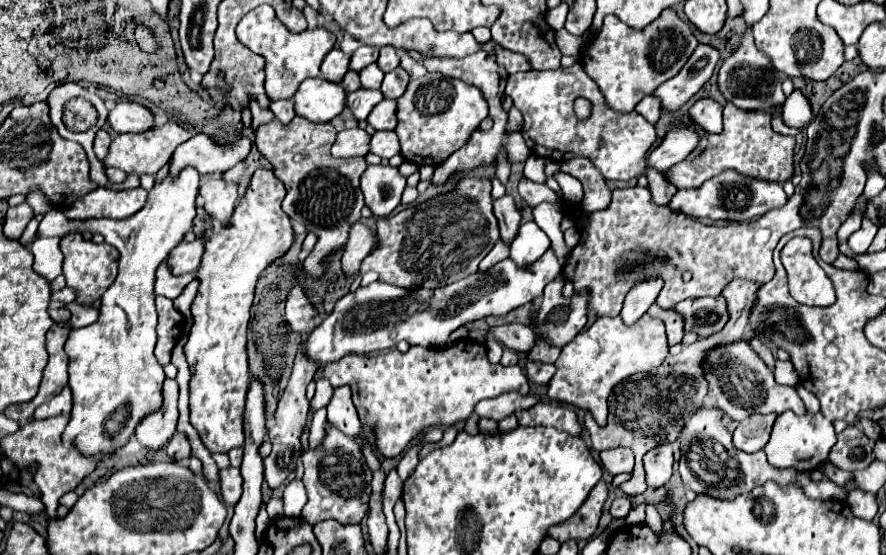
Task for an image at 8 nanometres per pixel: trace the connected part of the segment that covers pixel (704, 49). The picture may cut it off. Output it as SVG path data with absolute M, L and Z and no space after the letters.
M698 45L682 71L660 85L654 95L660 99L660 107L668 113L680 111L690 97L694 97L702 85L712 77L720 53L710 45Z

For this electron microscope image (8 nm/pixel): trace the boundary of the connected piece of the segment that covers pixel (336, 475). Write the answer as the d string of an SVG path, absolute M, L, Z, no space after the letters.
M326 421L326 437L316 449L306 449L302 455L304 485L308 491L308 503L302 509L302 519L318 523L336 519L340 523L358 525L368 511L368 497L372 491L372 471L366 465L360 445Z

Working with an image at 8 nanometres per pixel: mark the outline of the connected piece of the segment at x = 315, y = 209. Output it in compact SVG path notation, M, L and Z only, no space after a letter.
M294 117L288 125L282 125L278 119L272 119L266 125L260 125L256 129L256 147L258 151L272 163L272 171L274 175L286 185L286 197L282 201L282 209L290 219L296 219L298 223L302 223L310 233L314 233L318 237L318 243L314 245L314 249L310 251L310 255L304 259L302 267L304 271L314 277L320 279L326 273L324 267L324 259L334 255L336 251L340 251L346 245L348 239L348 231L354 223L358 223L362 219L360 211L364 207L364 197L360 191L360 175L366 171L366 159L364 157L354 157L354 159L336 159L330 153L330 147L336 139L336 129L330 123L312 123L304 117Z

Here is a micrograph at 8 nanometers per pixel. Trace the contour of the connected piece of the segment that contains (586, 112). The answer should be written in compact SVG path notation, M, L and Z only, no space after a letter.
M579 97L574 102L574 110L580 120L587 119L591 114L592 105L587 99Z

